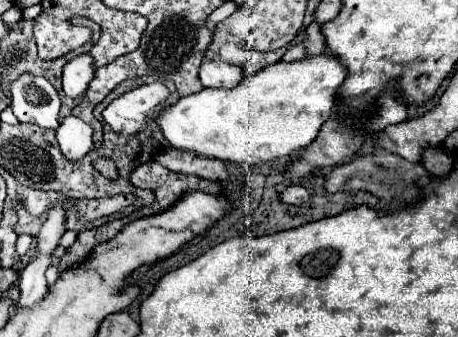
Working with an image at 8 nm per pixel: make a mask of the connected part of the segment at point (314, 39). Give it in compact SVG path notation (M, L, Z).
M314 21L306 27L303 45L306 49L305 56L324 53L325 36L323 36L323 32L321 32L321 24Z

